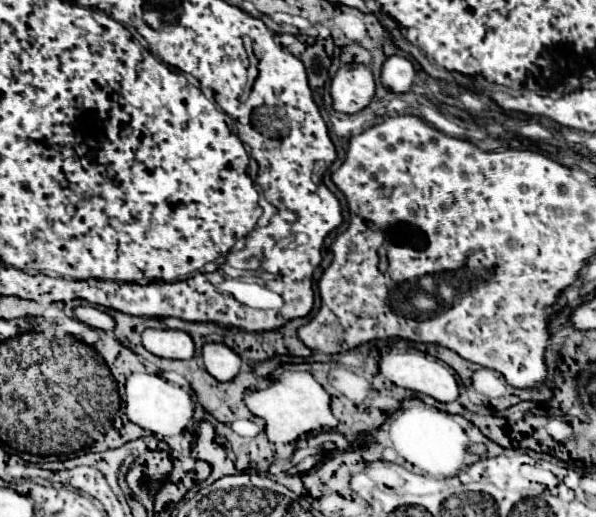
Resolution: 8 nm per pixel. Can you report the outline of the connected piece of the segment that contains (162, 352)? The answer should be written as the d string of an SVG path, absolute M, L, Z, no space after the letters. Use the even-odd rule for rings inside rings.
M147 328L141 334L145 350L159 358L187 360L193 356L193 340L181 330L153 330Z

